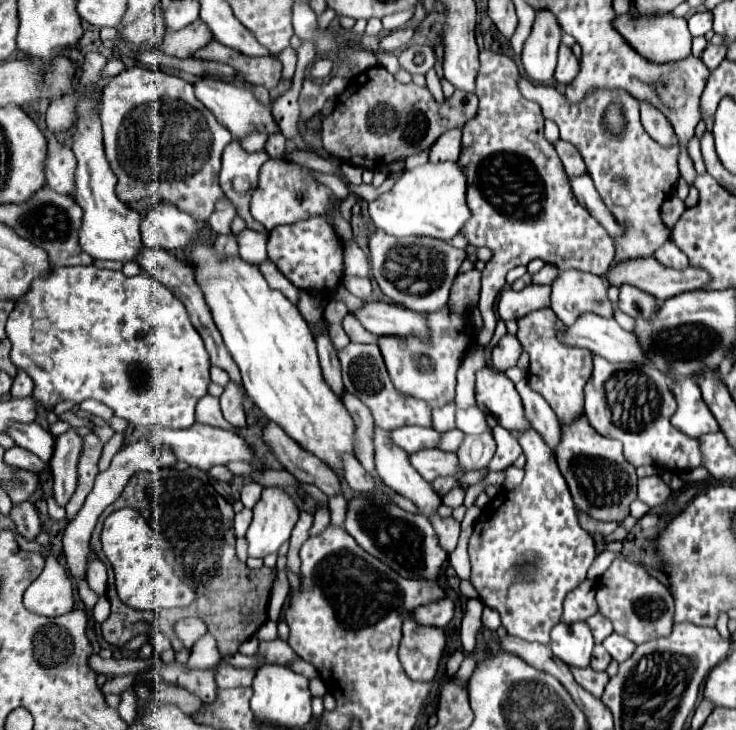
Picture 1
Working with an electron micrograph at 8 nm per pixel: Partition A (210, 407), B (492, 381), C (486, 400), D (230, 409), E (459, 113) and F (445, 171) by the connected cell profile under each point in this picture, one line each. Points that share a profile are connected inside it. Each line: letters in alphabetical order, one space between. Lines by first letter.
A
B C
D
E
F

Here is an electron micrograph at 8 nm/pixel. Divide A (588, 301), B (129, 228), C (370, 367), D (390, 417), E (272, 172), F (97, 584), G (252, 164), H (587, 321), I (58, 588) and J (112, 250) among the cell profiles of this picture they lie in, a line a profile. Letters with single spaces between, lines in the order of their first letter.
A
B J
C D
E
F
G
H
I

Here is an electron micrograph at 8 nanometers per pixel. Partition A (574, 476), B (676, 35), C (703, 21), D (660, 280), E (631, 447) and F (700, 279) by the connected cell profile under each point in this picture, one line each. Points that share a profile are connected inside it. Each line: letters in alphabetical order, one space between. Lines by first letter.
A
B
C
D F
E

